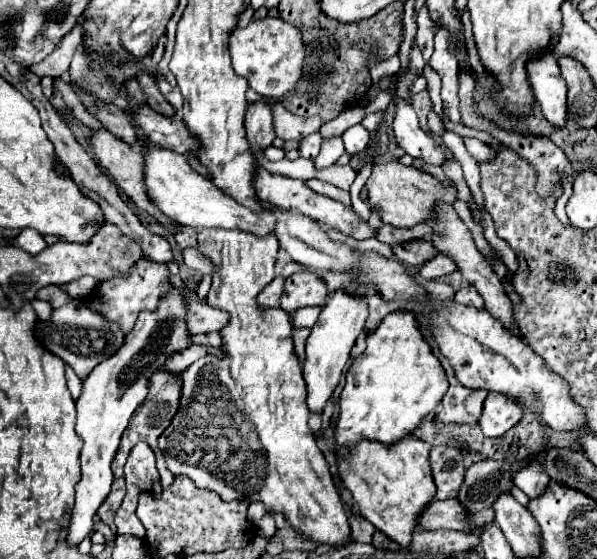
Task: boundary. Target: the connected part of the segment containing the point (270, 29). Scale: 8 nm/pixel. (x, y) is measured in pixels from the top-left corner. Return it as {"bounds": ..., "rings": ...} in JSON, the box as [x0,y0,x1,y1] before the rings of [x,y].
{"bounds":[230,16,304,98],"rings":[[[266,16],[262,20],[252,20],[248,26],[236,26],[230,32],[230,56],[236,74],[246,76],[248,86],[268,98],[282,98],[290,90],[294,90],[296,80],[302,76],[304,62],[304,44],[300,30],[284,22],[280,16]]]}

